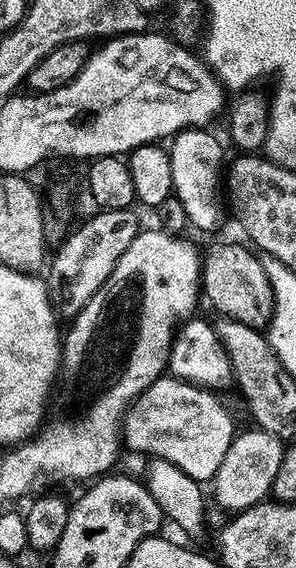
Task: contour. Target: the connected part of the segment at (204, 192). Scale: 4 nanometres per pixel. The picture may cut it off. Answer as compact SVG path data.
M185 129L174 137L169 150L176 199L180 200L190 222L203 232L209 232L218 226L221 208L225 206L223 146L209 132L211 131L206 129Z

